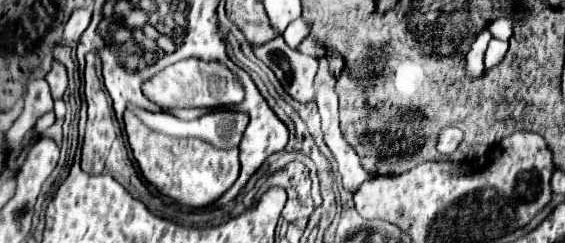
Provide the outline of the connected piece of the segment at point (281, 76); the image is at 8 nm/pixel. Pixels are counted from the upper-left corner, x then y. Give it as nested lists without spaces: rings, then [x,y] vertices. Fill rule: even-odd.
[[[282,36],[262,46],[252,46],[252,50],[256,58],[260,58],[276,74],[276,78],[292,98],[296,98],[298,102],[316,100],[312,86],[318,70],[316,58],[290,50],[286,42],[282,42]]]

